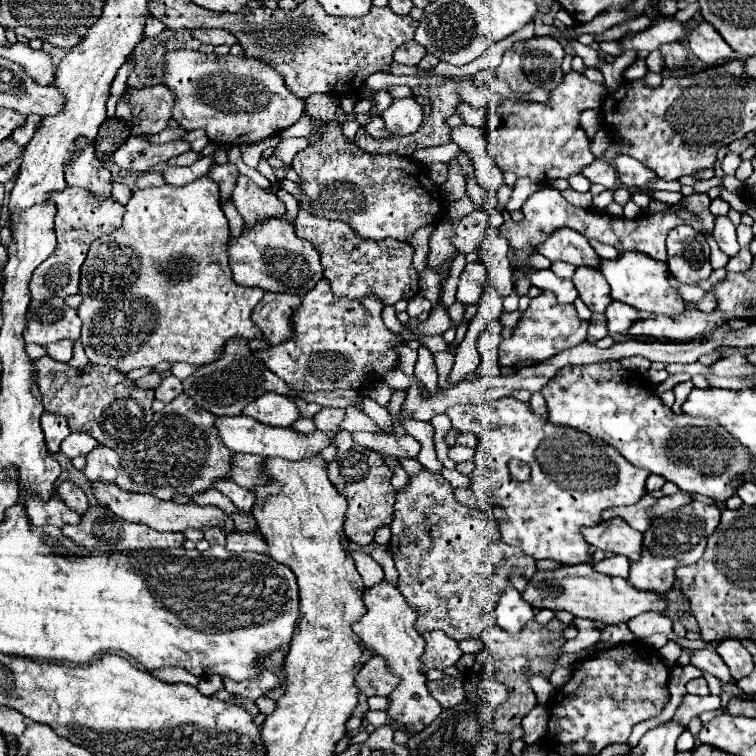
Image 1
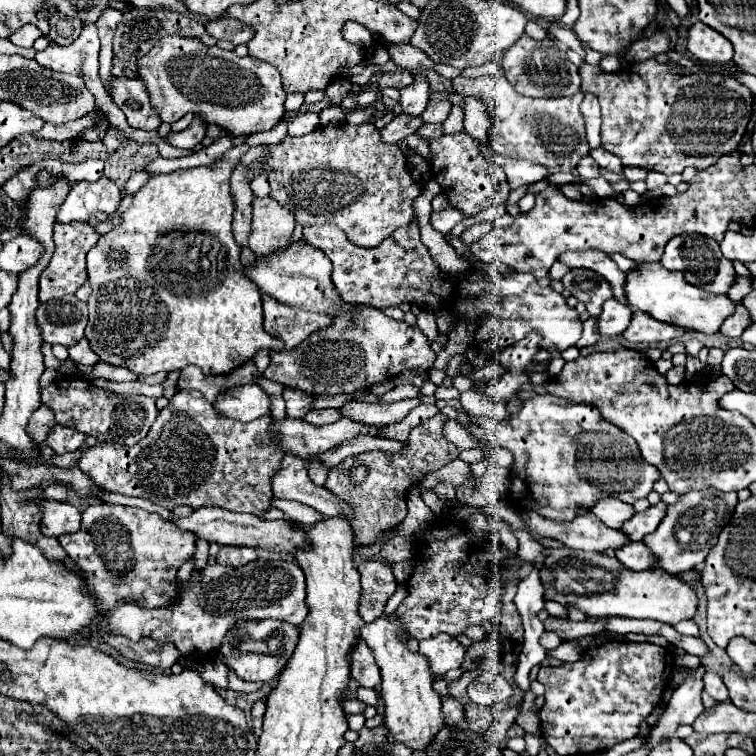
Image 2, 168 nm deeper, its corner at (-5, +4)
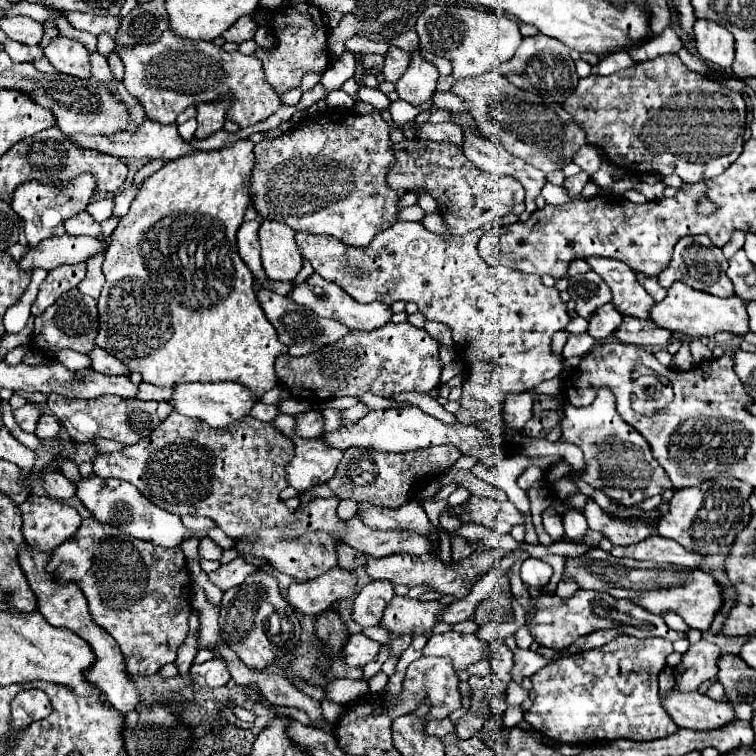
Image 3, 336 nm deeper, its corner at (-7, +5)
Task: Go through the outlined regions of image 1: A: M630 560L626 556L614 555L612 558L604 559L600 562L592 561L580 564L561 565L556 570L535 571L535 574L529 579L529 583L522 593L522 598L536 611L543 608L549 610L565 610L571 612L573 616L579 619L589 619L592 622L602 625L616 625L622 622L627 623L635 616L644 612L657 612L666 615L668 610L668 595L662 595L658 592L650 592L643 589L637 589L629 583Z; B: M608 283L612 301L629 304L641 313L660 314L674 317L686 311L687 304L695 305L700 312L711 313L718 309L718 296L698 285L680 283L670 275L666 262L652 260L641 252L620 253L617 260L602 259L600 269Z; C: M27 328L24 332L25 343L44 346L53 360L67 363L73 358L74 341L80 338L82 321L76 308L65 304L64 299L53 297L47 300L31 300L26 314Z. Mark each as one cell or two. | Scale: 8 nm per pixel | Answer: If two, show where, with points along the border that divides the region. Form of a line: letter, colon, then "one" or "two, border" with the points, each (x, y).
A: two, border (594, 563), (593, 566), (602, 573), (627, 578)
B: two, border (670, 275), (669, 282), (679, 291), (687, 303)
C: two, border (74, 340), (63, 338), (44, 347)

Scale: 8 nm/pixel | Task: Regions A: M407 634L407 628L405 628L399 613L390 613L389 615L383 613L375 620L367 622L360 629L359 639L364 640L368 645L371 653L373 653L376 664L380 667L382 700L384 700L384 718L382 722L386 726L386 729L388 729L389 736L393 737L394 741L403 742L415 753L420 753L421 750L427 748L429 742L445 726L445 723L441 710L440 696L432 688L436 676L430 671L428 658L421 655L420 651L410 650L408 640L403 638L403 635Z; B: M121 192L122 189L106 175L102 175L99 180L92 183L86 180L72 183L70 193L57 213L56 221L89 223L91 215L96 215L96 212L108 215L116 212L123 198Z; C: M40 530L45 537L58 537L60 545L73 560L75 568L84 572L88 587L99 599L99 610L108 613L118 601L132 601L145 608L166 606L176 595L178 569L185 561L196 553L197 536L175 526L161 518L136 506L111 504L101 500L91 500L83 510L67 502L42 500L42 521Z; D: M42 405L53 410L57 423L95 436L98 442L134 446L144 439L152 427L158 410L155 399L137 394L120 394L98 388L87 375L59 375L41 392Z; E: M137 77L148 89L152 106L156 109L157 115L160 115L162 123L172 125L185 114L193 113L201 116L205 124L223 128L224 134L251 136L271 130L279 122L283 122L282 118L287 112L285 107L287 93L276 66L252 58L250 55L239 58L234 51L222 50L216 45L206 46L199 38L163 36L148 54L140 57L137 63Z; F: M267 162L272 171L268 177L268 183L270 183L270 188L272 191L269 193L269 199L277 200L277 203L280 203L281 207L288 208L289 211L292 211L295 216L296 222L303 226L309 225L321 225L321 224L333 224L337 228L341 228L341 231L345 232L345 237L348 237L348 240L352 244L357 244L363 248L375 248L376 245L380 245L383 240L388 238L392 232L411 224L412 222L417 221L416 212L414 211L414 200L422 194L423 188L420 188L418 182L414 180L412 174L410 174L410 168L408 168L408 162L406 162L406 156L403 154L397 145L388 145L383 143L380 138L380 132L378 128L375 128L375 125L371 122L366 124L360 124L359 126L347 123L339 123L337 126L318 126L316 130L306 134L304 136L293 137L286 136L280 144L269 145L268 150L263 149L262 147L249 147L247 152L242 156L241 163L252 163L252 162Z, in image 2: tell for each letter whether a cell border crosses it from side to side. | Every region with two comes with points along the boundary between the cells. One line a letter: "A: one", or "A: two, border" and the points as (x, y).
A: one
B: one
C: two, border (81, 511), (79, 528), (76, 531), (62, 533), (57, 536)
D: one
E: one
F: one

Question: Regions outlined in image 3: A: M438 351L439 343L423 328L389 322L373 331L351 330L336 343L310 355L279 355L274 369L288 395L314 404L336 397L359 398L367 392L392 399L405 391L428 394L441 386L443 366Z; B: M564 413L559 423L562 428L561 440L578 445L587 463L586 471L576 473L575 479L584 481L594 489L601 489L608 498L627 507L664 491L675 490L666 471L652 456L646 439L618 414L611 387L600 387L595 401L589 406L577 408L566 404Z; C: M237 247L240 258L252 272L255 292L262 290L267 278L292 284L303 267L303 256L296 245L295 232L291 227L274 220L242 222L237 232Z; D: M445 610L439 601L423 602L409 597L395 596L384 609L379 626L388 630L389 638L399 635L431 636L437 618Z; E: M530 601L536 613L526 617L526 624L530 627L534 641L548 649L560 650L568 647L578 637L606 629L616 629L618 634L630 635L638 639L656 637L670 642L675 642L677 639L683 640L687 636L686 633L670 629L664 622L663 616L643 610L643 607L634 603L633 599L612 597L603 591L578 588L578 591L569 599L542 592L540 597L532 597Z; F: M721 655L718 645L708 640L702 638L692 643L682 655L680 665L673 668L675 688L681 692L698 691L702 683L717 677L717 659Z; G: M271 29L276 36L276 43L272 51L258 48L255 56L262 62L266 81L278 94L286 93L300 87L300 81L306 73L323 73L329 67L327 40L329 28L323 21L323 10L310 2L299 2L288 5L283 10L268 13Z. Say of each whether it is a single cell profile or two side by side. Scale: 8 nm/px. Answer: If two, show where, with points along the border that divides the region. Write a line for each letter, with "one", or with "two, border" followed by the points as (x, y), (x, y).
A: one
B: one
C: two, border (260, 221), (258, 227), (260, 261), (267, 277)
D: one
E: one
F: one
G: one

